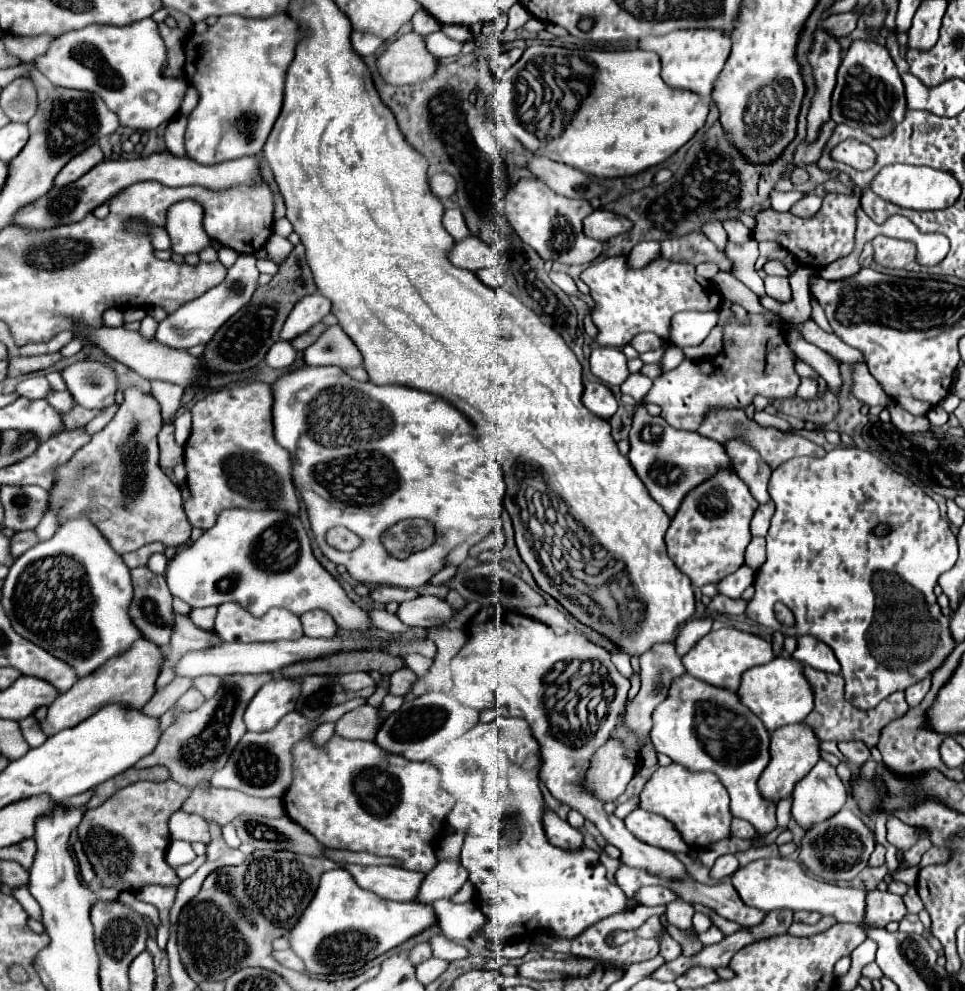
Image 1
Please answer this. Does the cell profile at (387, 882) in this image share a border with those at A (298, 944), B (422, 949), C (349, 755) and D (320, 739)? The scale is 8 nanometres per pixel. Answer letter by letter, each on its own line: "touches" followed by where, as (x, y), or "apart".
A: touches (371, 890)
B: apart
C: touches (411, 870)
D: apart

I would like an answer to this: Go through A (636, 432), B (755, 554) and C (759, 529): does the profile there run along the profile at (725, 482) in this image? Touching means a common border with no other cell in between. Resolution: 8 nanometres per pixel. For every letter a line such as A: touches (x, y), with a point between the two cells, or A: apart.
A: touches (698, 486)
B: touches (745, 550)
C: touches (751, 520)

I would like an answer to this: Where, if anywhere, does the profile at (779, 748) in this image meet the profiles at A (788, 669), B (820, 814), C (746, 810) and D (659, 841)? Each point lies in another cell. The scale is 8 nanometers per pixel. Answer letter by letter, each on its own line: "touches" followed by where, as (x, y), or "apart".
A: touches (783, 726)
B: touches (803, 776)
C: touches (762, 772)
D: apart

